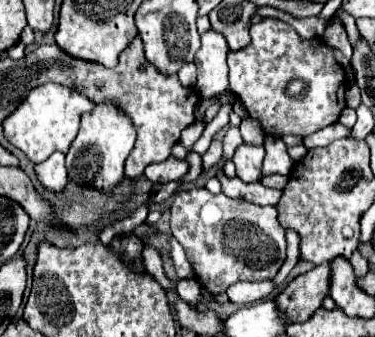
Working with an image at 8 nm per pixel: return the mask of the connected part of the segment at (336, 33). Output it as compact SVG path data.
M336 18L334 24L326 26L326 30L324 30L324 40L326 40L326 44L330 44L332 48L338 48L346 58L352 56L352 46L350 46L350 42L348 42L348 34L346 34L346 30L344 30L344 24L342 24L338 18Z

